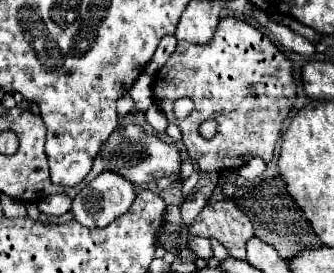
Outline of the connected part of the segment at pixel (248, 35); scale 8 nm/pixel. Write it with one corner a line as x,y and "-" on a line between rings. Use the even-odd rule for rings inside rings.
233,16
221,18
221,26
217,26
217,34
207,44
189,44
181,40
177,50
171,54
167,64
153,76
153,100
159,110
167,116
169,124
177,124
183,130
183,144
189,156
197,162
201,172
227,172
237,170
247,164
251,158
261,158
265,162
273,160
273,148
279,138
283,120
293,108
295,98
295,82
291,76
291,62
283,52
275,48
275,44
259,32
255,26
237,20
-
179,98
191,98
195,102
195,110
185,120
177,120
173,116
173,102
-
205,120
217,122
217,136
203,138
199,136
199,126

